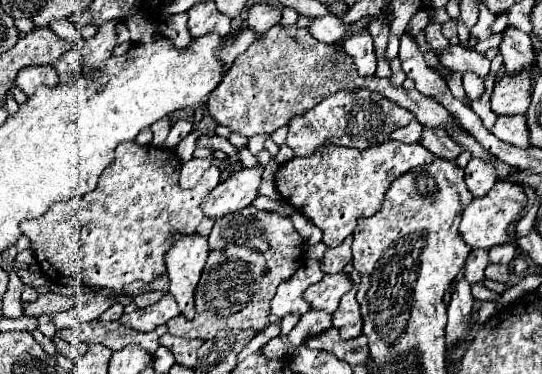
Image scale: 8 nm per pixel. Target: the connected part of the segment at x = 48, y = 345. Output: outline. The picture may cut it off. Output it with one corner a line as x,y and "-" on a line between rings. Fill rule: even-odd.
34,330
31,332
31,334
34,339
36,339
36,341
41,344
46,353
51,356
55,356
59,353
52,339
45,337
39,330

